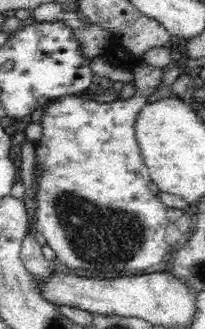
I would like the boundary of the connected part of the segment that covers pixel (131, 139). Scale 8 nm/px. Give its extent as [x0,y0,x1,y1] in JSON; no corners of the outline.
[34,60,176,279]

